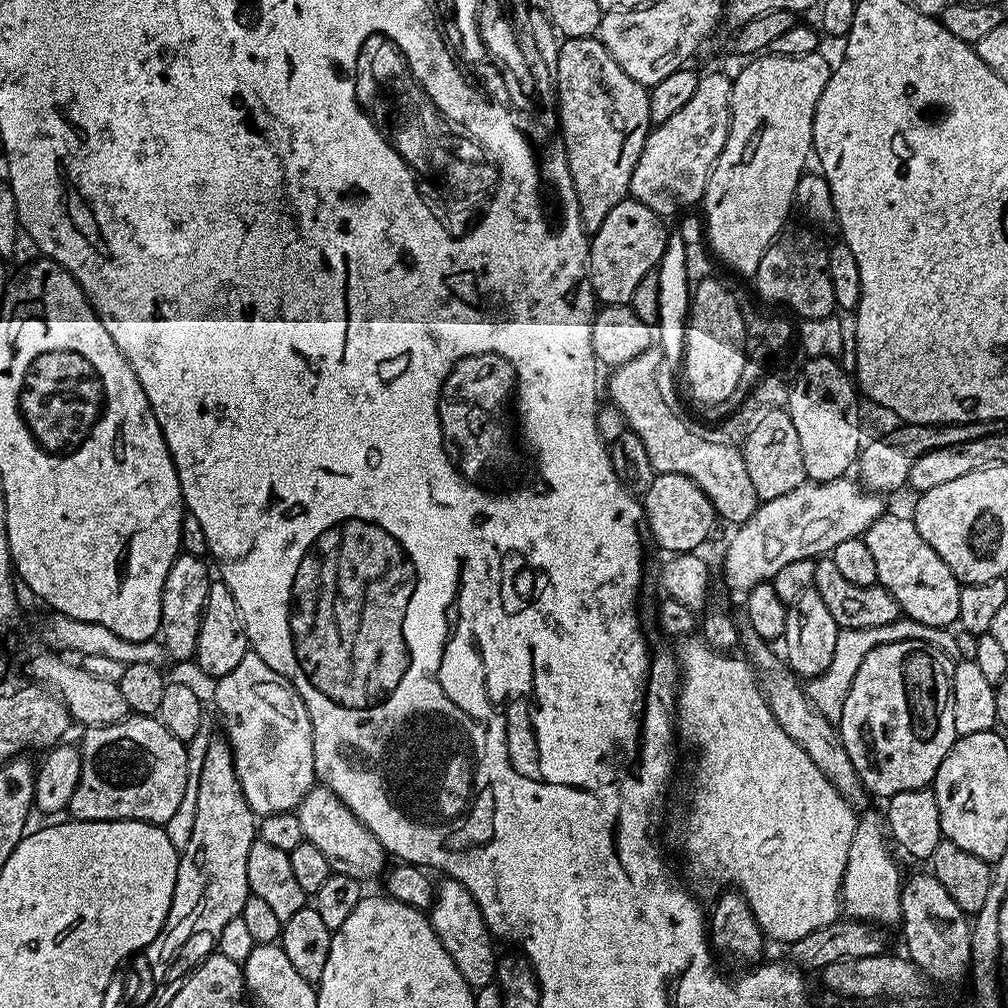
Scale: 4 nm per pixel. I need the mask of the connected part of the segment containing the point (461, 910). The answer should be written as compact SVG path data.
M444 878L441 881L441 884L439 881L435 885L430 909L434 934L438 934L442 946L446 946L446 954L454 958L454 966L458 966L458 974L466 978L468 985L474 990L485 988L486 985L493 983L496 974L498 952L492 949L494 937L484 922L482 910L476 904L475 898L468 893L466 886L462 886L462 882L457 880Z

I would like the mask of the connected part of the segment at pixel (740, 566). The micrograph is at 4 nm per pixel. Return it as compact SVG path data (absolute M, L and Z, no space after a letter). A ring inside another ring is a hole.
M841 478L813 484L806 482L790 494L782 494L782 498L763 501L757 507L756 513L749 520L739 525L724 552L724 580L732 588L737 588L740 594L747 593L749 588L772 581L774 574L782 570L789 562L802 562L803 560L816 560L827 557L838 546L838 542L846 542L846 538L863 537L865 530L878 517L885 515L886 508L879 495L868 492L862 485L852 478Z

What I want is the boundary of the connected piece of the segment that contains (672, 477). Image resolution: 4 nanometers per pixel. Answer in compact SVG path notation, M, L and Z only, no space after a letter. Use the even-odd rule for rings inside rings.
M682 474L653 475L650 486L642 494L646 528L652 531L656 544L668 554L692 554L708 540L718 517L710 498L690 478Z

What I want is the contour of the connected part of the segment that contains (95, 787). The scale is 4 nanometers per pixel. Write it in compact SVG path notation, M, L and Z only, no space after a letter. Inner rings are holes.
M129 714L124 720L114 722L110 726L90 728L83 733L84 741L79 741L80 749L80 777L78 778L78 790L74 790L74 798L70 798L66 809L67 815L73 820L141 820L147 824L163 826L165 822L178 810L182 802L182 794L186 794L186 770L187 770L187 747L185 741L174 738L166 726L156 716L137 716Z

